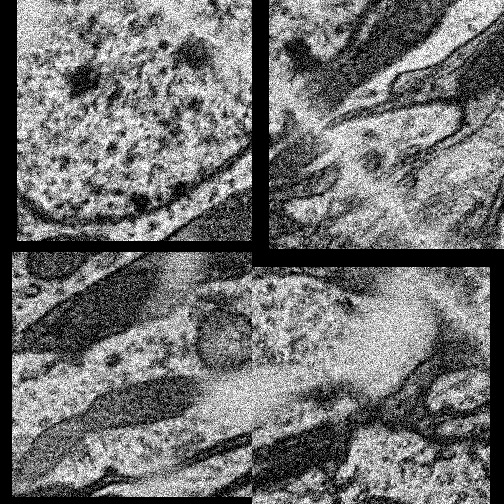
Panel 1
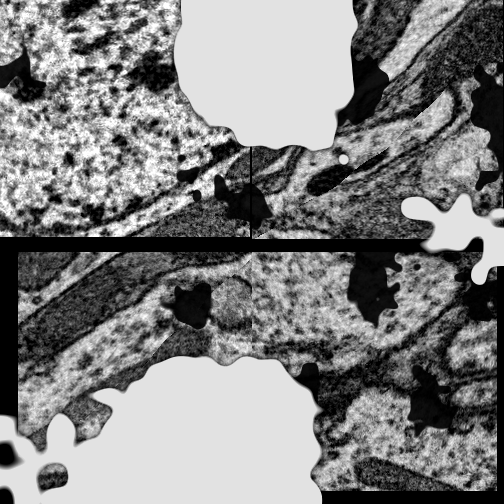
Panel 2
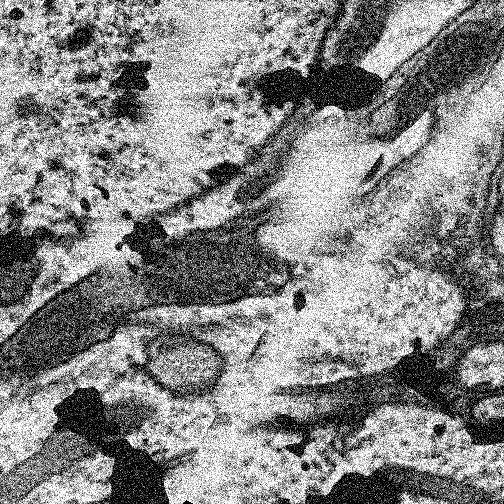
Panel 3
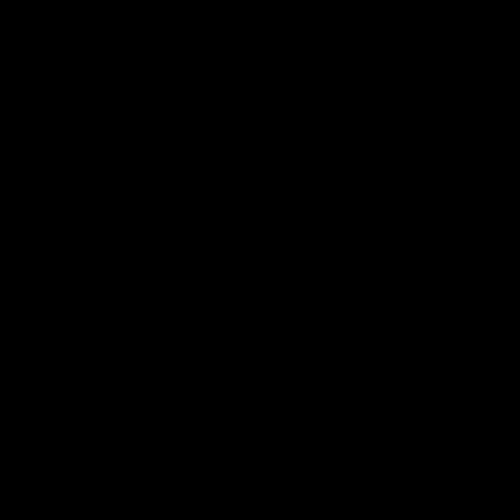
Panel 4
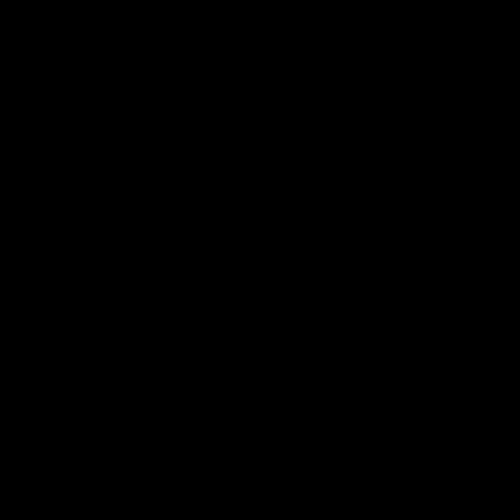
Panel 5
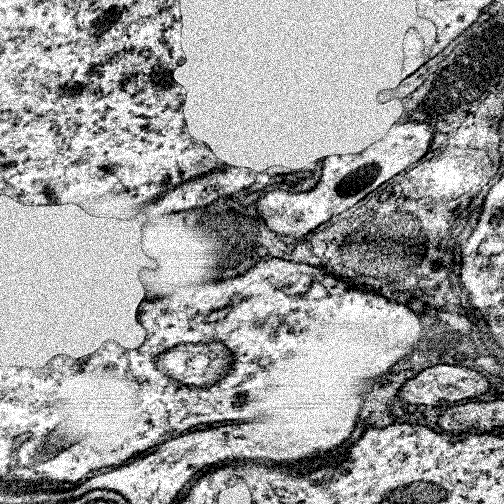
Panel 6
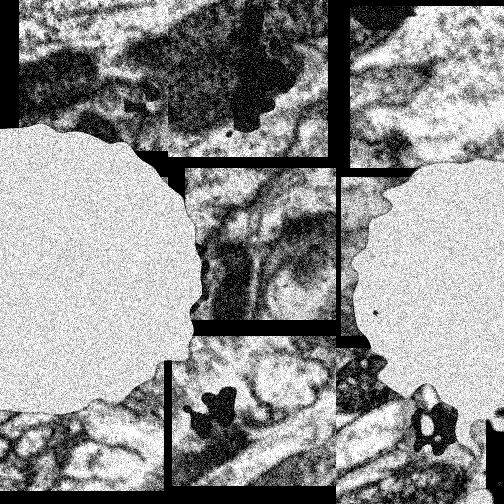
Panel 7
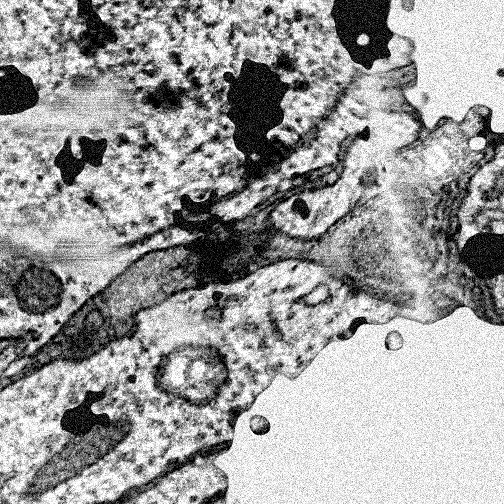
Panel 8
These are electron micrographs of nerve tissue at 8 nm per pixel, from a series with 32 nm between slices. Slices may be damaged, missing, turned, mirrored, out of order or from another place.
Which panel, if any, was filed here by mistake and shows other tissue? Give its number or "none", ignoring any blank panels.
7

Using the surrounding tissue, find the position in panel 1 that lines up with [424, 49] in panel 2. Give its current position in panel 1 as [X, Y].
[458, 49]

